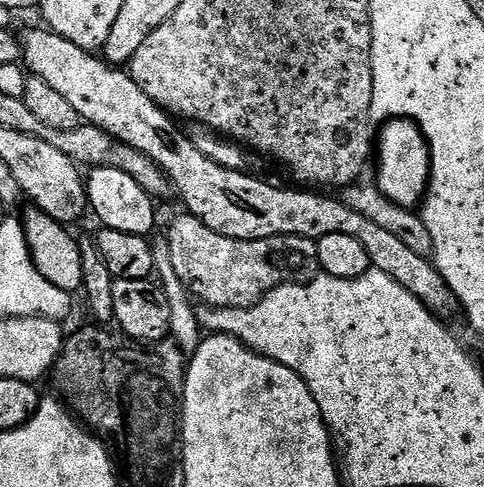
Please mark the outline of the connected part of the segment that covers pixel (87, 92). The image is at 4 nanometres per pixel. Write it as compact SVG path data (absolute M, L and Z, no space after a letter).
M40 28L41 30L25 30L19 34L21 45L21 59L24 69L30 75L39 80L43 80L54 92L59 92L75 108L75 112L80 116L82 123L99 128L107 132L124 146L135 148L143 152L156 164L166 178L169 179L172 189L177 190L181 197L181 202L188 213L194 214L211 232L219 232L219 236L227 236L231 240L267 240L271 236L303 236L304 238L318 239L323 236L355 236L363 248L367 248L370 267L395 280L403 288L407 288L432 314L437 315L442 320L450 320L456 314L462 313L460 302L457 301L455 292L443 280L443 276L437 271L436 266L426 255L411 252L407 244L403 244L396 236L391 236L384 228L379 228L367 216L359 212L351 212L341 202L340 197L326 196L321 192L314 192L309 188L293 188L288 190L285 186L272 186L269 182L264 182L261 178L252 178L245 170L232 170L223 168L215 164L203 152L199 152L196 141L192 137L188 138L180 130L178 123L170 115L166 114L161 107L156 106L151 98L135 84L135 80L124 69L110 64L100 57L94 56L90 51L79 48L71 44L69 40L63 40L53 30Z

